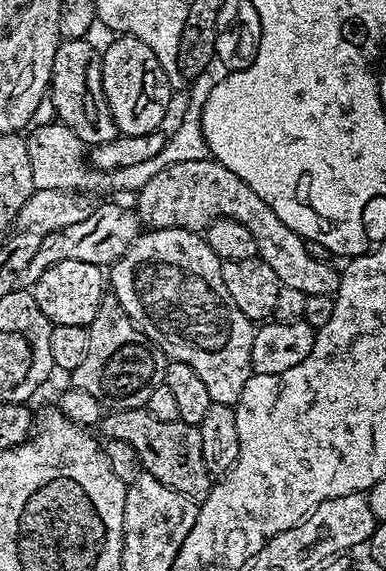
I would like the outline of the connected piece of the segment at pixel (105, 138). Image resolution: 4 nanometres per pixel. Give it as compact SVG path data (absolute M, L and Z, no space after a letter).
M84 38L63 39L59 43L56 49L56 61L52 61L52 77L50 78L48 97L55 103L55 113L61 123L70 127L85 145L97 145L117 139L120 132L104 93L102 56L99 48L94 48L90 42L89 38Z

